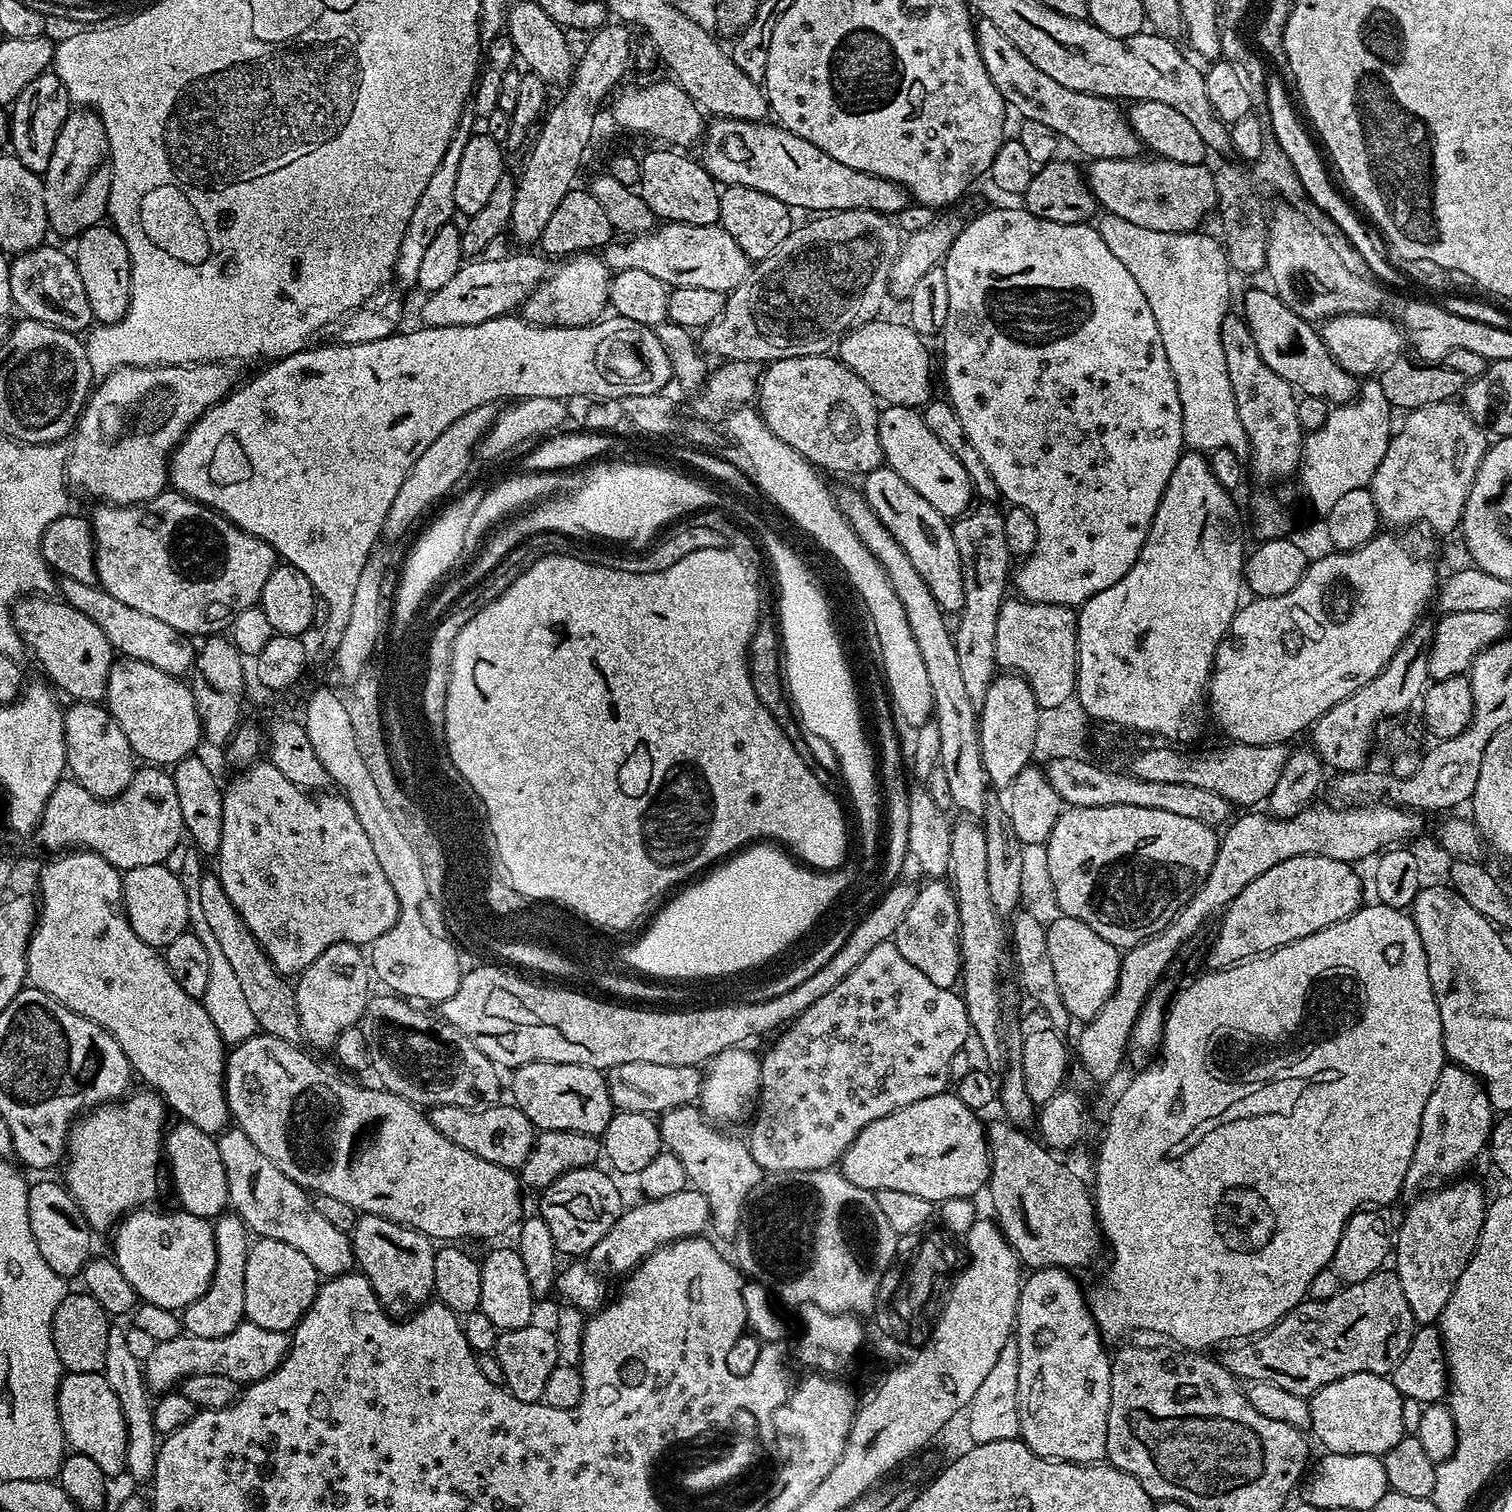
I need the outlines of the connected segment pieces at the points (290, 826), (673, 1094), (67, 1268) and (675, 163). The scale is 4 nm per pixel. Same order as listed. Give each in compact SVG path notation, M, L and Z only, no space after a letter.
M253 762L233 778L223 789L224 801L222 802L222 842L218 853L220 869L218 875L222 886L226 890L226 898L234 902L238 914L246 922L246 926L254 934L254 938L264 948L265 954L272 959L272 964L279 972L292 978L304 972L326 950L331 944L355 944L357 946L370 946L394 926L399 914L399 902L395 897L395 892L390 883L386 880L386 875L378 864L377 855L374 854L366 833L362 830L362 825L358 822L358 815L351 809L350 802L340 794L335 796L324 796L328 794L313 794L290 782L271 762Z
M626 1062L607 1069L606 1079L613 1109L622 1112L663 1114L672 1108L695 1105L704 1085L701 1069L695 1064L686 1066L658 1066L658 1062Z
M59 1179L40 1180L37 1184L33 1183L28 1189L28 1213L34 1242L38 1242L38 1250L42 1254L46 1266L50 1266L50 1270L54 1270L54 1274L59 1276L79 1277L89 1260L93 1259L94 1233L88 1227L78 1202L74 1202L74 1198L63 1183Z
M664 150L668 152L648 152L643 153L640 161L640 183L638 185L638 191L640 197L646 202L646 206L650 206L650 210L657 218L664 222L671 222L674 224L715 224L720 219L720 192L718 191L718 185L715 180L712 179L712 175L705 170L703 163L694 161L688 157L688 154L681 154L676 150Z

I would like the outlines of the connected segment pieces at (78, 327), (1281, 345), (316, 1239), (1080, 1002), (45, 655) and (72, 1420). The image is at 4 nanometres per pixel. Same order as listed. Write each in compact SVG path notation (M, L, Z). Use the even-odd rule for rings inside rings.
M41 244L15 255L9 263L10 292L13 305L27 319L54 325L64 332L80 334L87 331L93 323L90 302L86 300L82 278L79 277L75 259L49 244Z
M1265 288L1250 289L1244 296L1244 309L1242 309L1244 321L1248 323L1248 329L1258 346L1258 354L1262 358L1262 362L1266 362L1266 366L1270 366L1270 370L1274 370L1274 374L1286 378L1286 382L1295 388L1297 393L1322 398L1330 406L1349 404L1351 400L1356 399L1358 395L1357 377L1350 375L1346 370L1342 370L1338 366L1338 362L1334 362L1334 358L1324 345L1324 339L1309 321L1303 320L1298 314L1294 314L1294 310L1290 310L1290 306L1286 306L1286 302L1282 302L1275 291Z
M235 1126L219 1133L216 1145L226 1166L228 1203L231 1211L244 1219L249 1233L265 1240L286 1242L310 1261L317 1274L324 1278L342 1276L354 1268L352 1242L349 1233L338 1230L318 1214L313 1197L286 1178L250 1138Z
M1057 915L1053 924L1047 925L1046 947L1050 950L1051 965L1054 966L1055 981L1058 982L1062 1003L1066 1006L1071 1019L1078 1022L1093 1020L1106 1006L1106 998L1114 994L1118 974L1120 973L1121 949L1116 948L1102 934L1090 930L1086 922L1078 922L1078 918Z
M44 594L25 596L12 606L12 621L20 639L24 641L25 649L36 655L38 663L44 667L57 689L61 688L73 701L100 702L104 699L106 678L114 659L114 650L98 630L96 622L90 622L86 614L74 610L69 604L59 599L49 598Z
M103 1372L67 1373L56 1393L56 1409L67 1447L72 1452L86 1454L109 1478L125 1471L126 1422L122 1418L122 1406L118 1406L118 1394L110 1390L110 1382L106 1382Z

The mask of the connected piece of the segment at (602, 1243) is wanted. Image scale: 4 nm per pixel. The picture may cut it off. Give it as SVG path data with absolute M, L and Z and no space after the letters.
M691 1186L678 1194L661 1200L641 1199L640 1204L625 1207L620 1217L598 1238L598 1242L586 1253L586 1263L593 1272L601 1277L620 1276L631 1273L636 1265L641 1264L647 1256L654 1254L664 1244L673 1244L676 1240L685 1240L699 1236L709 1227L712 1211L704 1195Z

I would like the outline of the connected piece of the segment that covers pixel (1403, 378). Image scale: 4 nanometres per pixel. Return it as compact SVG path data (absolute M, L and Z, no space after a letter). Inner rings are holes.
M1454 350L1449 359L1441 360L1435 366L1412 364L1407 364L1404 358L1400 358L1387 365L1379 373L1380 385L1388 401L1392 403L1393 409L1411 410L1437 404L1443 400L1451 401L1463 393L1464 387L1471 380L1481 376L1486 367L1485 360L1478 358L1478 354L1472 353L1471 350ZM1415 366L1420 368L1415 368Z

